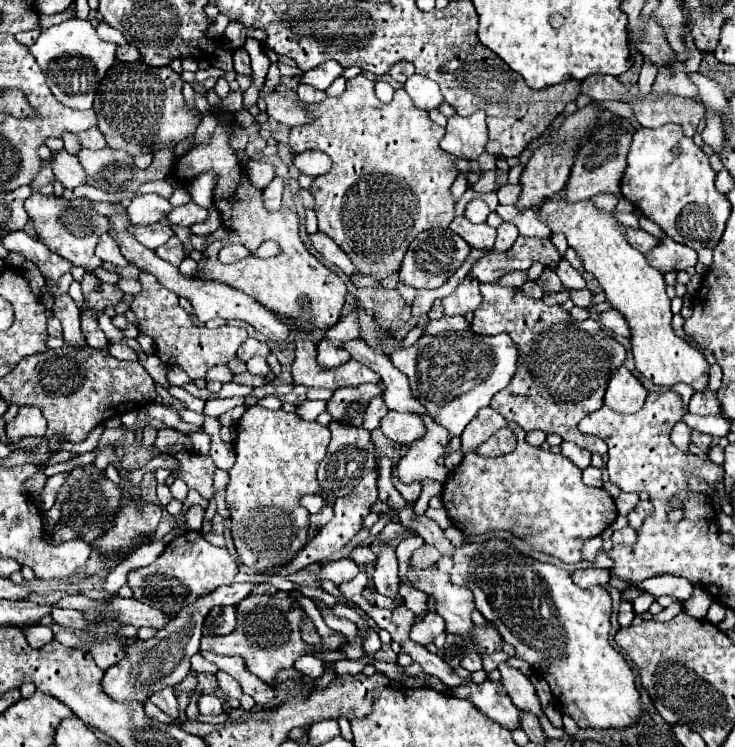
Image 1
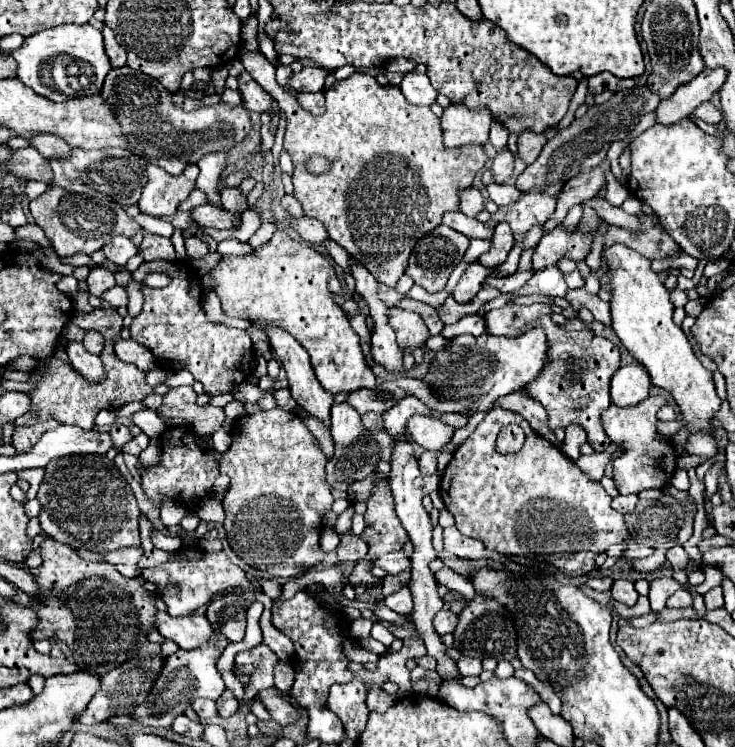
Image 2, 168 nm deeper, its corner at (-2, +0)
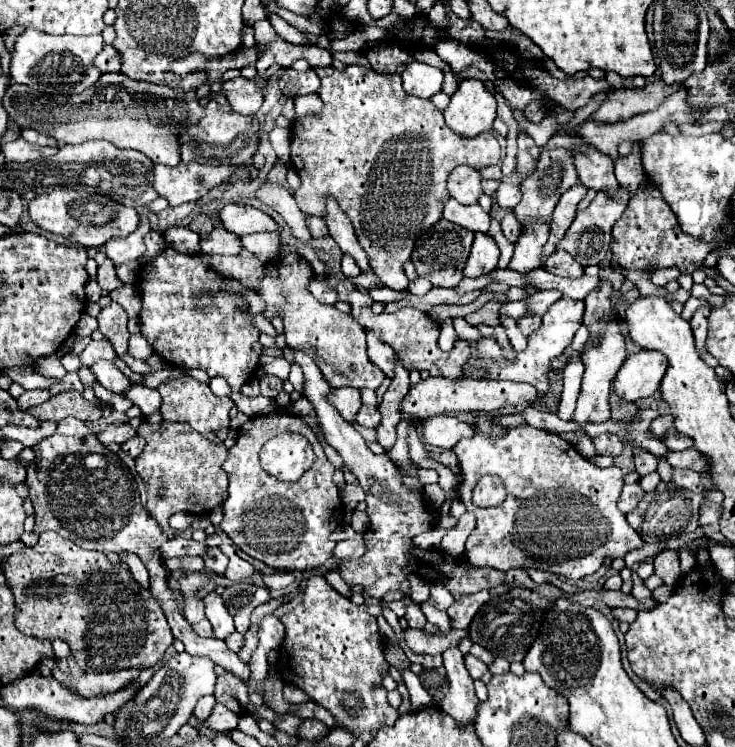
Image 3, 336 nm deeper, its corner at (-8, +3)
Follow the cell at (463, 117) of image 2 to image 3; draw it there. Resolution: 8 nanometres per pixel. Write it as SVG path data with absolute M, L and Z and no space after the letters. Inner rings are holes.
M462 79L444 109L446 125L462 137L490 131L494 117L496 99L480 79Z

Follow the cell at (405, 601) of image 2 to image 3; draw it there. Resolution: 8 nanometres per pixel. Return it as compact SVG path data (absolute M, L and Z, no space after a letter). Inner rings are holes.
M412 603L412 605L406 607L406 615L404 615L404 619L406 619L406 623L408 623L410 629L424 629L424 625L426 625L424 613L420 611L420 607L418 607L416 603Z

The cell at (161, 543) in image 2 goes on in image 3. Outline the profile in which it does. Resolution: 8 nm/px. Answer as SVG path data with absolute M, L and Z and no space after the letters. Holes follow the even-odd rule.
M144 419L144 423L138 427L138 435L146 439L146 447L136 459L136 471L146 483L148 513L170 537L174 537L174 531L168 525L170 515L178 511L208 515L214 507L224 503L228 497L228 475L222 469L222 463L226 461L226 447L222 443L210 443L188 423L170 421L162 421L158 427L152 427Z

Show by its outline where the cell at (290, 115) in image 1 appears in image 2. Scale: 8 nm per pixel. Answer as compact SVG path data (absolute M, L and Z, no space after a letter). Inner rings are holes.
M242 72L238 76L238 90L242 92L242 98L244 98L248 110L274 112L276 100L266 90L262 90L262 86L258 86L258 82L254 82L254 78L250 78L250 74Z

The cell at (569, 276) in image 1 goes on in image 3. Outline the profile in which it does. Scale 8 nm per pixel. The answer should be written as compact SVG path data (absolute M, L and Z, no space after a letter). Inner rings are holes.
M554 251L546 259L544 269L550 271L550 273L554 273L554 275L558 275L558 277L572 277L572 279L576 279L576 277L582 277L584 275L582 265L576 263L572 259L572 255L568 255L566 251Z

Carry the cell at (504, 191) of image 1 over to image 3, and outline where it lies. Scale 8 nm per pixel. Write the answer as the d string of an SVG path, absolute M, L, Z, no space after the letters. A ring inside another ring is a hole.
M506 181L500 183L496 193L498 193L500 207L508 207L508 209L514 209L520 203L520 197L522 197L518 185L512 185L512 183L506 183Z

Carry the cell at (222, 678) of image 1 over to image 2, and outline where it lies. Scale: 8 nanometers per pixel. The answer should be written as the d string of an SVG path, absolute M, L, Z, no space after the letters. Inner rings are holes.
M224 690L224 694L216 700L216 706L218 706L218 714L226 718L226 716L232 716L238 710L238 700L232 694L232 690Z

